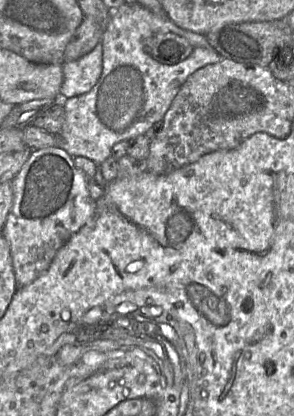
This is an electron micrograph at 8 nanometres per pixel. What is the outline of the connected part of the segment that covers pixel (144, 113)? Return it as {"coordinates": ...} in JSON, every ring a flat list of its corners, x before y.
{"coordinates":[[134,1,132,3,124,4,117,9,110,9,111,10,111,16,109,24,104,32,104,35,102,37,102,48,103,48,103,69,102,74,98,80,98,82,95,84,95,86,88,92,79,96,74,96,72,98,62,98,61,102,64,105,65,109,65,123,63,126,63,129,59,136,59,146,62,147,65,151,67,151,72,157,86,157,92,161,94,161,97,165,100,165,103,161,105,161,109,156,111,156,112,148,113,146,120,142,120,141,127,141,129,139,132,139,139,135,145,135,148,130,150,130,154,126,158,126,162,122,165,113,169,109,173,99,177,95,178,91,180,90,183,83,187,80,187,78,194,73,199,68,208,65,208,64,214,64,217,63,222,59,220,54,214,49,214,48,204,48,204,47,194,47,192,53,183,61,168,65,163,64,157,60,155,60,151,55,146,53,146,51,143,48,142,41,149,37,154,36,159,32,174,32,181,36,181,27,179,27,177,24,175,24,173,21,171,21,165,14,155,14,149,9,145,8,144,6,140,5,138,2]]}

